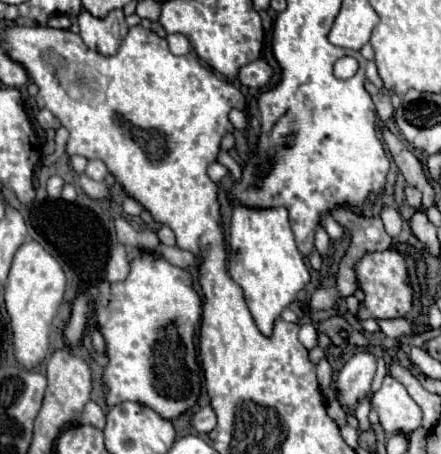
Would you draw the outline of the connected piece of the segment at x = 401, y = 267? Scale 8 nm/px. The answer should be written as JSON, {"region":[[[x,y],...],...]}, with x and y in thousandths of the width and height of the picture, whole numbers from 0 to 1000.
{"region":[[[873,551],[823,564],[810,581],[814,630],[828,648],[823,674],[814,674],[819,700],[905,700],[932,683],[937,639],[923,621],[923,586],[914,564],[900,551]]]}

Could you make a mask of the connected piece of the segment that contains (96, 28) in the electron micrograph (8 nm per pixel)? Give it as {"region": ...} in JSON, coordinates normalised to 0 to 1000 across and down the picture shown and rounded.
{"region":[[[256,22],[243,40],[211,40],[202,26],[184,26],[179,62],[188,93],[234,123],[256,123],[288,79],[279,22]]]}

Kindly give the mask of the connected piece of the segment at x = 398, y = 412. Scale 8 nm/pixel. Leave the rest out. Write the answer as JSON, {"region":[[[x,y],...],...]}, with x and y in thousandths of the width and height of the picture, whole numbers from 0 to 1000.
{"region":[[[873,828],[868,850],[846,872],[846,899],[859,912],[864,938],[878,956],[927,960],[955,938],[955,899],[923,868],[918,850],[891,828]]]}

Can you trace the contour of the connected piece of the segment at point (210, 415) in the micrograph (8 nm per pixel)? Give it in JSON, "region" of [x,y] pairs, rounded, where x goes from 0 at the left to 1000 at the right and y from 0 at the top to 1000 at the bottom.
{"region":[[[478,894],[469,899],[456,899],[442,916],[438,916],[438,938],[447,952],[478,952],[492,934],[492,921],[488,921],[488,907]]]}

